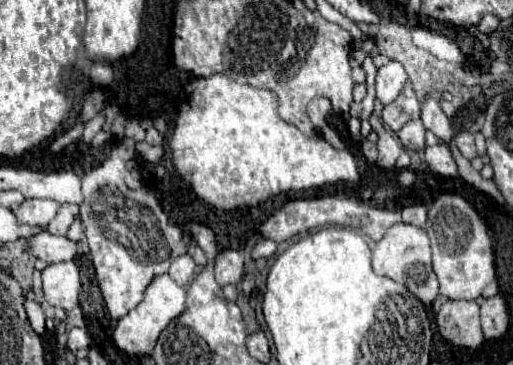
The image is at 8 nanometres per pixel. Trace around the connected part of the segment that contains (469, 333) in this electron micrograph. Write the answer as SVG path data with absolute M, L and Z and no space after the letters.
M447 300L437 316L435 316L437 328L441 336L451 344L459 348L479 348L483 344L483 332L479 322L479 306L477 302L465 302L465 300Z

